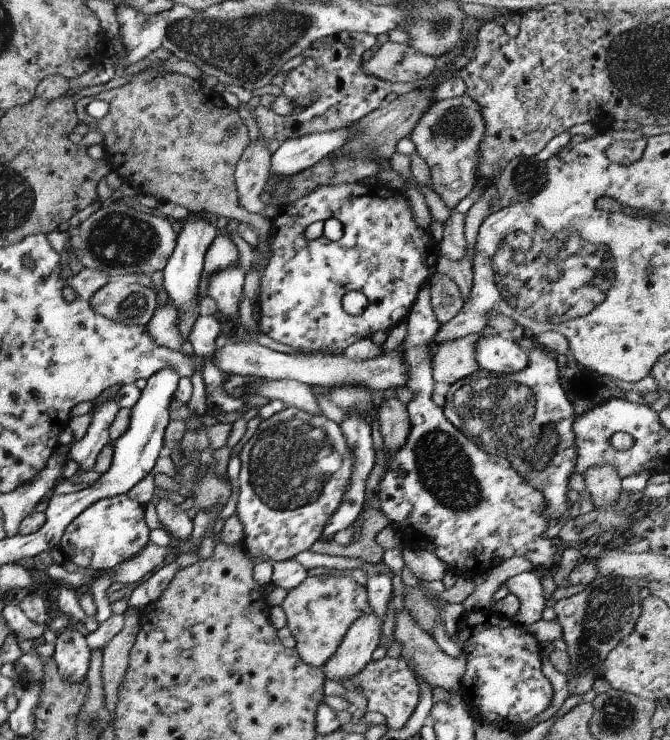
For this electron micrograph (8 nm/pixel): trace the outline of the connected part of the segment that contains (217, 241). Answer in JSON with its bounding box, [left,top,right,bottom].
[198,234,238,300]

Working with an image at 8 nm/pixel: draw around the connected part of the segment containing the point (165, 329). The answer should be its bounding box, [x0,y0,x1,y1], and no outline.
[145,299,192,358]

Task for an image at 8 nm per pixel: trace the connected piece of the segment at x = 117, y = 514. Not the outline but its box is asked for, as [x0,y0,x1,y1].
[57,493,150,572]

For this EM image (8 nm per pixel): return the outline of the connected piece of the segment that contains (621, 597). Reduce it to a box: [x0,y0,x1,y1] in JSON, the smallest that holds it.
[552,575,640,701]

